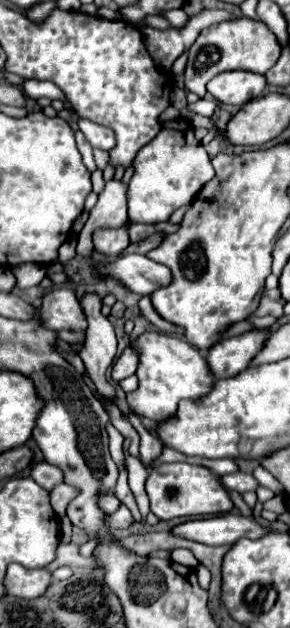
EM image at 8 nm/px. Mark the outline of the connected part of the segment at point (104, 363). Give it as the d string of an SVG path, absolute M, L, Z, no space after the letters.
M86 295L82 299L82 307L88 319L88 329L86 329L86 341L78 351L78 355L88 367L98 393L108 397L110 401L116 401L116 389L106 379L106 369L112 365L112 359L116 355L114 327L108 323L106 317L100 315L100 311L96 311L98 299L94 295Z

